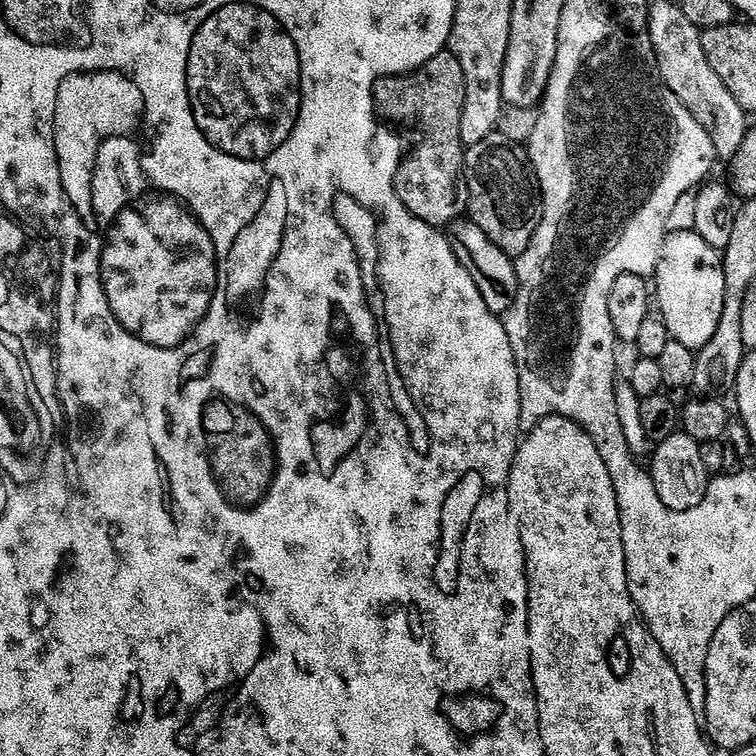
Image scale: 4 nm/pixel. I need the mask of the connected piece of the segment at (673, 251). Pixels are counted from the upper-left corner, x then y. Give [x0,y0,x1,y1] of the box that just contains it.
[658,230,726,350]

